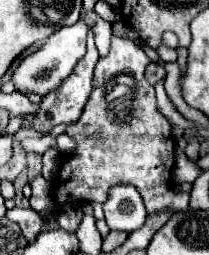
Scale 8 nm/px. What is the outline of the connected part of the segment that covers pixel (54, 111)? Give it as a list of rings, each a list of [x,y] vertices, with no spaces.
[[[93,32],[87,34],[87,54],[73,68],[71,76],[61,84],[61,88],[49,92],[43,98],[43,106],[37,114],[37,128],[49,130],[57,124],[71,124],[79,120],[91,90],[93,90],[93,68],[99,60],[99,52],[93,42]]]

